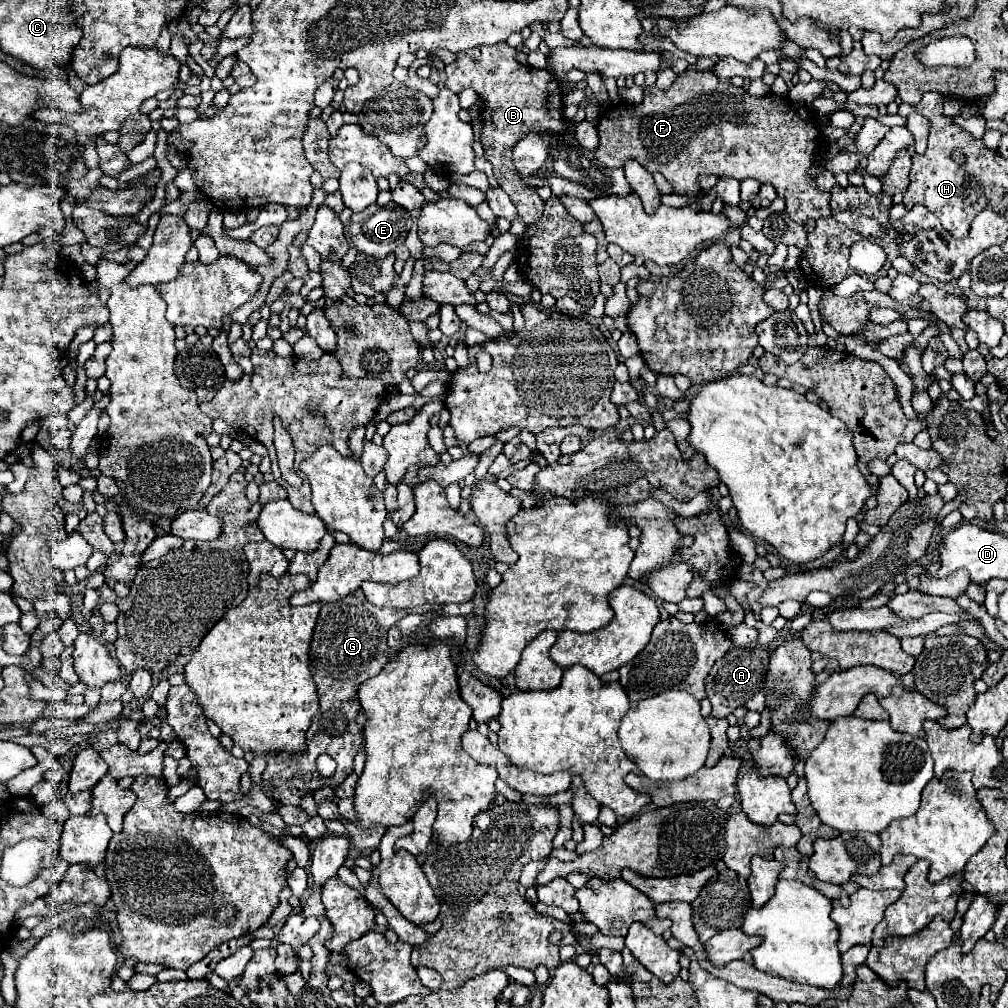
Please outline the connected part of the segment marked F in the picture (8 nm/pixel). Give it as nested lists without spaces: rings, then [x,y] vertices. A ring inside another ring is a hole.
[[[688,68],[686,72],[682,72],[682,74],[676,76],[674,84],[672,84],[668,90],[660,90],[660,88],[656,88],[656,86],[646,88],[644,100],[642,100],[638,106],[626,104],[626,102],[620,102],[620,104],[610,106],[610,108],[602,114],[602,118],[600,118],[600,122],[596,124],[596,128],[598,128],[598,134],[600,134],[600,146],[598,146],[598,150],[594,150],[594,154],[598,156],[598,160],[602,160],[602,162],[604,162],[606,166],[610,166],[610,168],[624,166],[624,162],[630,160],[630,158],[638,160],[648,172],[660,172],[660,174],[664,174],[664,178],[674,184],[674,192],[689,194],[691,200],[690,205],[697,210],[701,210],[701,208],[699,198],[696,198],[700,193],[700,186],[698,186],[696,176],[698,176],[698,174],[714,174],[714,176],[718,176],[718,178],[722,178],[722,176],[730,176],[730,178],[736,178],[736,180],[756,178],[756,180],[762,182],[762,184],[772,184],[774,190],[776,190],[776,194],[786,202],[786,210],[788,210],[790,218],[796,220],[798,224],[804,224],[808,218],[818,220],[818,218],[822,218],[822,216],[832,216],[832,210],[830,210],[830,192],[818,190],[816,182],[806,176],[806,170],[814,164],[814,158],[822,152],[822,144],[818,142],[818,140],[820,140],[820,132],[818,132],[815,117],[811,111],[808,112],[806,106],[794,104],[794,102],[790,102],[788,98],[776,96],[776,94],[768,94],[768,96],[762,96],[762,98],[754,98],[754,96],[750,96],[750,94],[746,92],[746,88],[736,88],[736,86],[732,86],[728,80],[718,80],[710,70],[700,72],[700,70]]]

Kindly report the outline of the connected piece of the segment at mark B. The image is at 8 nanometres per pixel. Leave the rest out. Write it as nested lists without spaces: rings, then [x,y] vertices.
[[[506,42],[458,52],[456,60],[446,66],[446,76],[446,86],[452,92],[458,94],[464,88],[472,88],[482,98],[484,107],[481,109],[480,122],[484,156],[492,164],[494,178],[498,180],[500,188],[510,196],[510,200],[518,208],[518,216],[524,226],[538,224],[544,212],[544,200],[538,196],[536,188],[526,186],[518,176],[512,162],[512,148],[530,132],[564,134],[568,130],[568,120],[564,118],[562,102],[564,92],[558,78],[550,70],[538,70],[520,64],[514,56],[514,48],[510,48]]]

